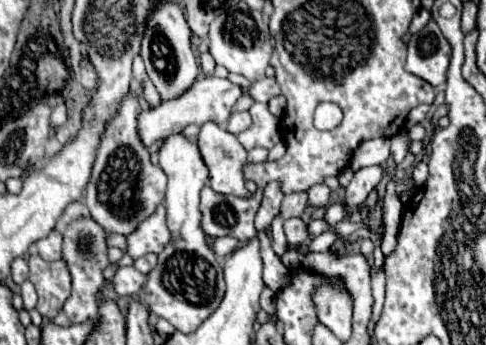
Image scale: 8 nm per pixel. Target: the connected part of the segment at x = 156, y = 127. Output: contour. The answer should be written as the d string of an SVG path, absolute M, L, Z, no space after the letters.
M199 77L195 81L195 85L191 85L191 89L187 89L187 93L181 93L179 97L175 97L171 101L161 101L157 107L149 107L139 113L139 119L137 119L139 139L143 141L145 147L151 147L159 139L167 137L169 133L175 133L191 123L203 125L207 121L213 121L213 123L221 125L223 121L229 119L231 107L239 97L241 97L239 85L233 85L227 79L219 79L219 77Z

